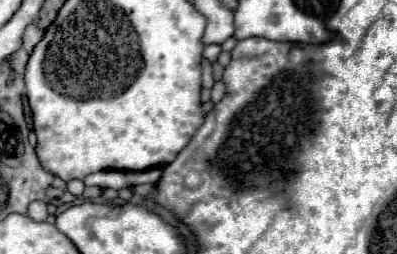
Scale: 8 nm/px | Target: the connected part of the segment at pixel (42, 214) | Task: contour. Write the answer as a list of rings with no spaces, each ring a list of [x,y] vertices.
[[[34,201],[34,203],[30,203],[30,207],[28,207],[28,217],[30,217],[32,221],[38,221],[38,223],[46,221],[46,217],[48,217],[46,203],[44,203],[44,201]]]

